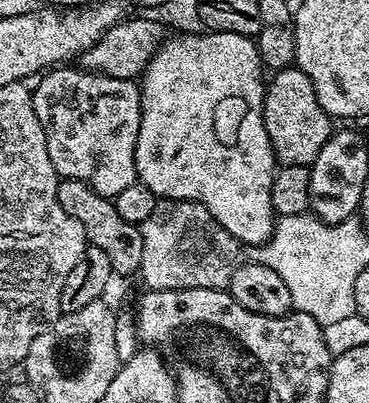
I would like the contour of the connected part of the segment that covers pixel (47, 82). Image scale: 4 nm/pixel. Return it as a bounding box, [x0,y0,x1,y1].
[32,65,140,197]

